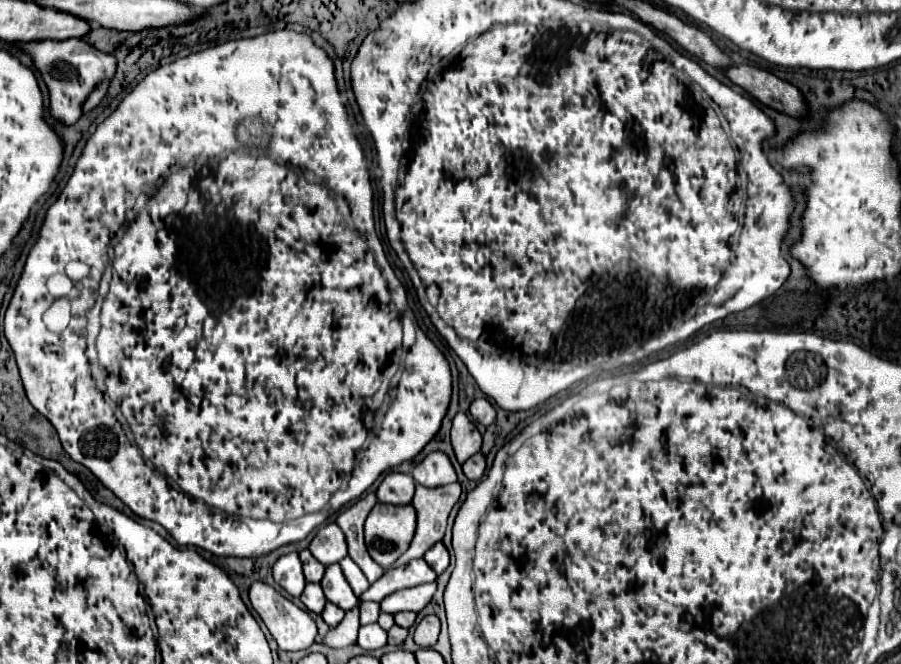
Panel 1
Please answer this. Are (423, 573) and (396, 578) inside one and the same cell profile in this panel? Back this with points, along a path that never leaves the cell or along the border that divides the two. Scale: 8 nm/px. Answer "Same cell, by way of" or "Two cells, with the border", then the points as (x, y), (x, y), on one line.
Same cell, by way of (410, 583)

